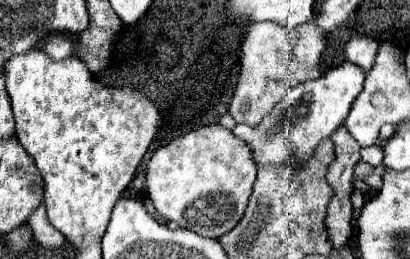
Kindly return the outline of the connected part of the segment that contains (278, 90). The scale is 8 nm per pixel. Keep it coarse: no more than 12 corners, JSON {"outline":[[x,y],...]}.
{"outline":[[253,23],[229,105],[257,125],[283,95],[321,75],[325,35]]}

